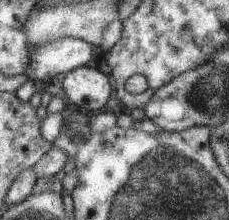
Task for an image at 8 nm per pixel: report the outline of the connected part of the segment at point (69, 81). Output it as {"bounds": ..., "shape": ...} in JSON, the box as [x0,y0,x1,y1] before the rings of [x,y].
{"bounds":[63,65,112,111],"shape":[[[87,65],[68,72],[63,81],[64,94],[70,103],[85,111],[103,108],[110,98],[112,89],[112,83],[105,73]]]}

